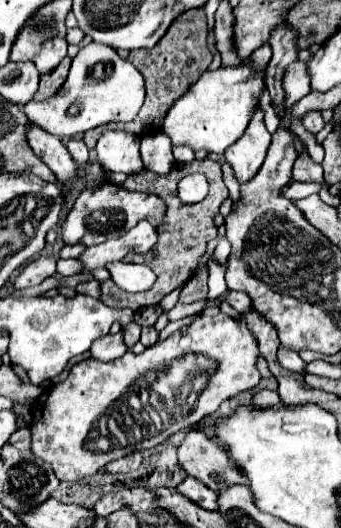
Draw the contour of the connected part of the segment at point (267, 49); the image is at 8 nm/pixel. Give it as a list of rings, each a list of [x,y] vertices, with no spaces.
[[[265,42],[263,44],[263,48],[259,48],[259,50],[255,50],[251,56],[249,56],[249,60],[253,62],[253,66],[255,68],[259,68],[259,70],[265,70],[267,68],[267,60],[271,58],[271,46]]]

